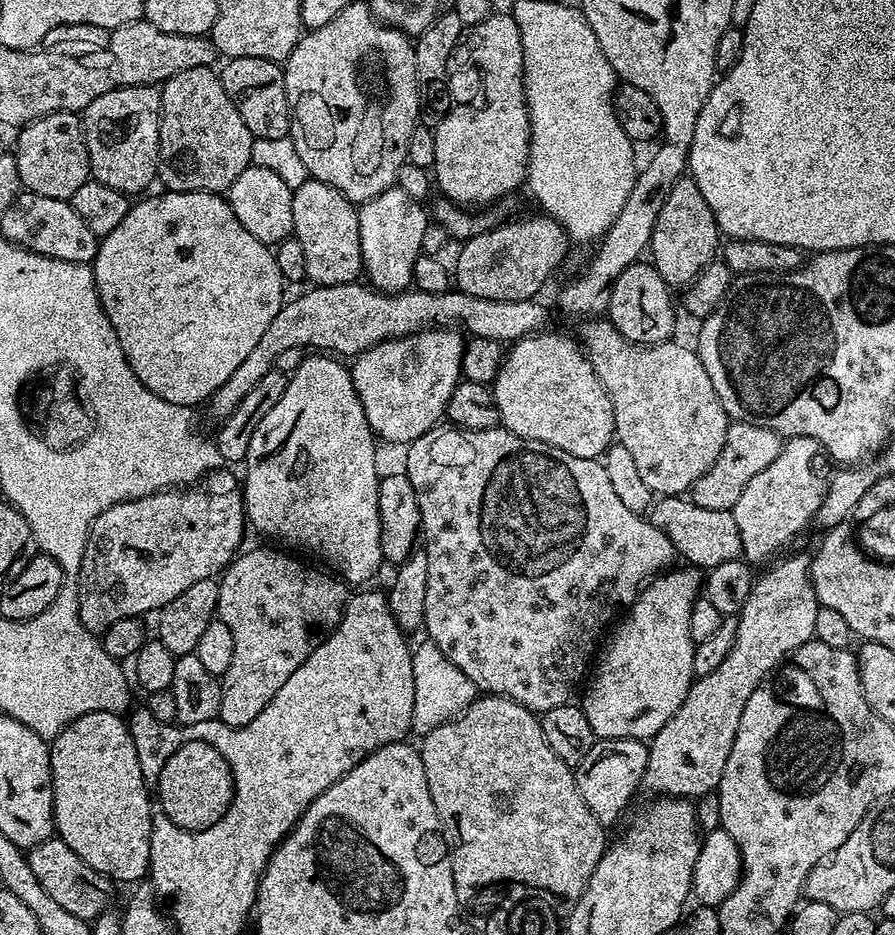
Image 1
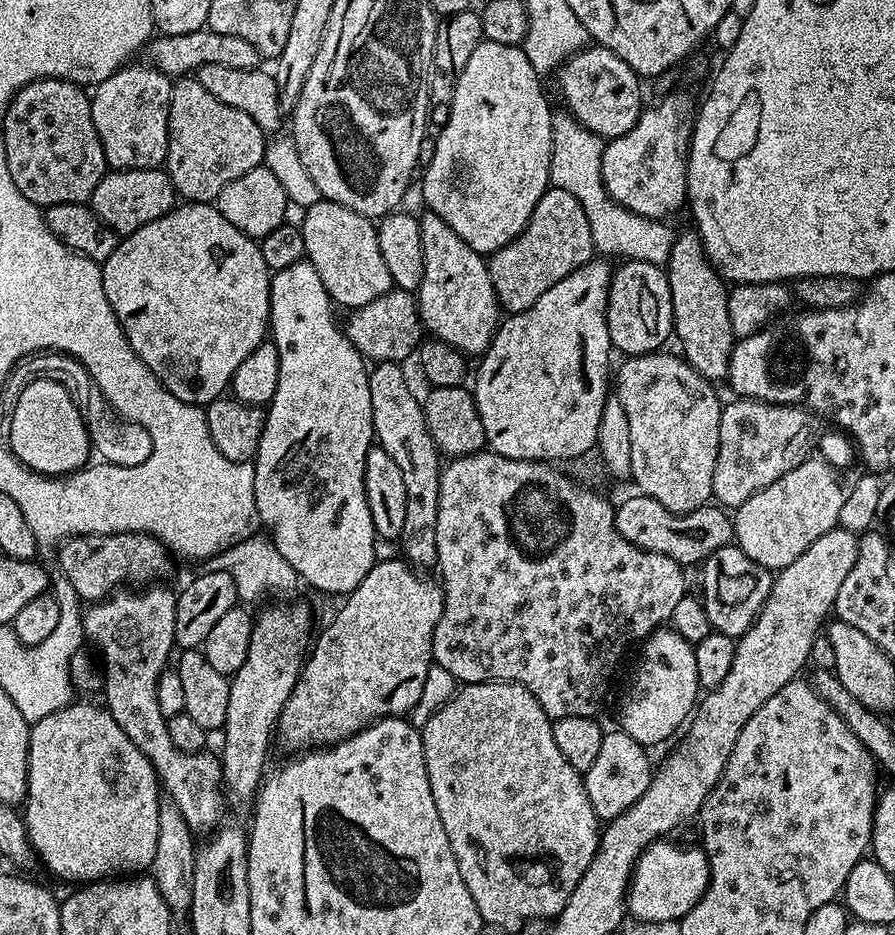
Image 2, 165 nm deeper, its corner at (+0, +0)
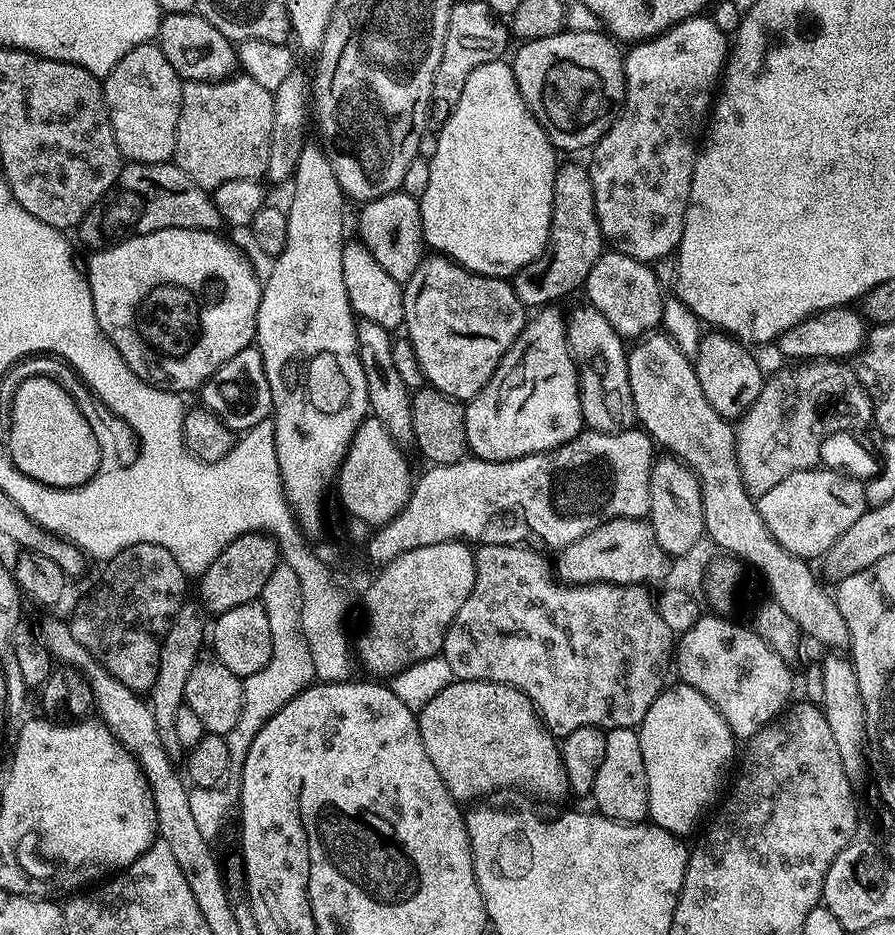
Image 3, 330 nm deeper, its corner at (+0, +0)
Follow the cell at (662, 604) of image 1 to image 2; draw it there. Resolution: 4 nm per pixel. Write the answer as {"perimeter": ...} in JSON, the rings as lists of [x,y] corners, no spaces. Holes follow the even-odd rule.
{"perimeter":[[[670,626],[656,629],[643,641],[640,650],[640,661],[632,672],[628,693],[620,704],[618,728],[619,731],[630,734],[634,742],[653,746],[652,744],[660,744],[663,740],[670,739],[672,735],[675,737],[685,727],[702,689],[697,663],[694,662],[695,647]]]}

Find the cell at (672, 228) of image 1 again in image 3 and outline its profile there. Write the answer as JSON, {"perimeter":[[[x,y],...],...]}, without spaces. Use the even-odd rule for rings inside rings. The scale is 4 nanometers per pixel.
{"perimeter":[[[708,330],[701,335],[698,354],[694,358],[698,386],[702,386],[706,402],[710,402],[710,406],[714,406],[714,410],[718,410],[718,414],[729,422],[739,421],[758,394],[762,394],[766,379],[766,372],[760,369],[759,362],[747,350],[735,336],[719,330]]]}

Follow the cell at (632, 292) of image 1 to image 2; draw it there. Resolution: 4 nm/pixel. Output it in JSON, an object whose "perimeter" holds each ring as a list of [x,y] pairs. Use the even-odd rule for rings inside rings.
{"perimeter":[[[629,260],[621,263],[621,268],[617,267],[612,273],[612,285],[608,287],[608,329],[610,330],[610,338],[612,339],[612,347],[617,353],[624,352],[625,357],[644,356],[647,352],[655,352],[665,347],[664,343],[670,340],[674,329],[672,326],[672,295],[670,294],[670,286],[668,285],[668,273],[659,264],[651,264],[650,262],[642,262],[641,260]]]}

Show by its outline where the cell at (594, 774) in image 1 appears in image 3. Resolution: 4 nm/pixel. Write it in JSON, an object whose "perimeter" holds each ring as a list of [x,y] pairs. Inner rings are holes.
{"perimeter":[[[610,728],[605,731],[606,754],[602,754],[602,766],[598,766],[598,778],[590,793],[596,799],[595,811],[607,820],[616,820],[619,824],[638,824],[648,820],[648,783],[646,782],[646,762],[642,762],[642,742],[635,728]]]}

